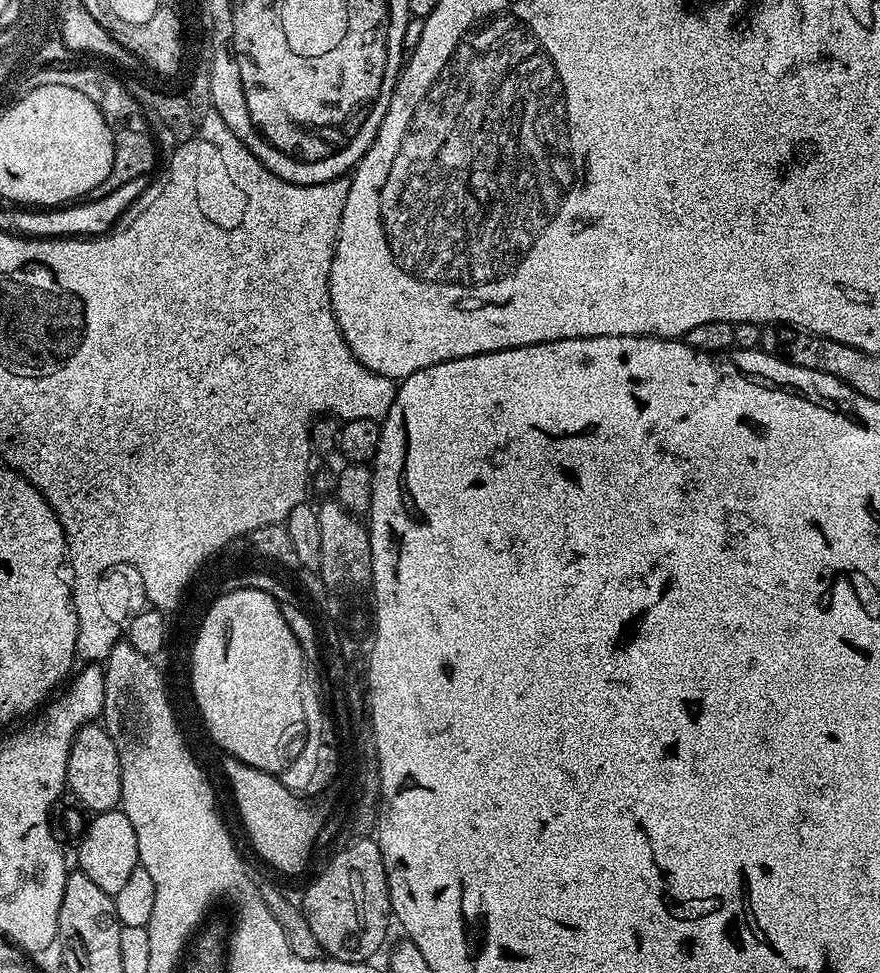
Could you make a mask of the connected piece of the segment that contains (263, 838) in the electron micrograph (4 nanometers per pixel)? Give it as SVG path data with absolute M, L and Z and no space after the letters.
M225 755L220 765L222 774L232 776L234 790L238 792L240 808L244 814L246 837L249 838L255 852L262 858L265 865L278 870L298 870L308 854L312 838L326 816L334 794L326 792L324 798L318 798L306 806L304 802L290 796L290 790L285 781L277 775L258 770L233 756Z

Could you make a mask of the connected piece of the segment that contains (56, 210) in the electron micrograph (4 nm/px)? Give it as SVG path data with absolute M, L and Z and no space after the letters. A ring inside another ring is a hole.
M148 176L134 178L134 182L126 182L126 186L114 190L106 198L92 198L87 202L73 203L71 206L52 206L47 210L29 210L20 206L15 209L17 212L9 214L7 227L13 233L29 238L88 238L93 235L94 230L111 229L114 217L120 217L146 191L149 183ZM88 202L89 204L84 204Z

